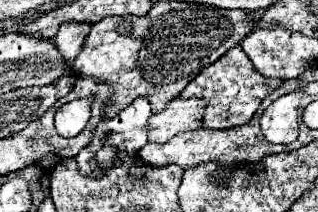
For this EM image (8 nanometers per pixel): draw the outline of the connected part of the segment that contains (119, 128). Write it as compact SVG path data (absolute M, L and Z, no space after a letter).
M145 97L135 99L129 107L117 113L111 121L101 121L91 137L91 143L83 147L77 155L81 173L97 173L91 157L99 147L115 145L117 149L127 149L129 153L141 149L147 143L147 121L151 117L151 105Z

